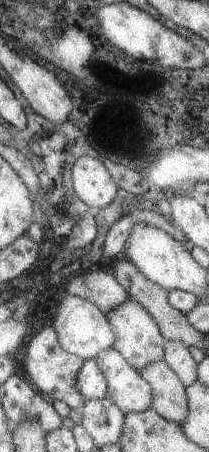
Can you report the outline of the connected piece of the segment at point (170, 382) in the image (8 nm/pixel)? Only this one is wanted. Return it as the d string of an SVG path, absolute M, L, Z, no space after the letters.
M164 360L152 362L141 371L146 382L154 391L154 410L170 421L184 424L189 417L190 407L185 382Z

